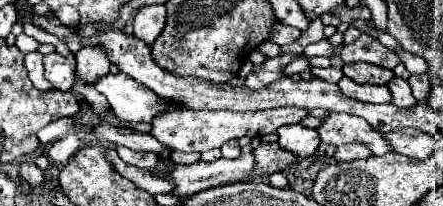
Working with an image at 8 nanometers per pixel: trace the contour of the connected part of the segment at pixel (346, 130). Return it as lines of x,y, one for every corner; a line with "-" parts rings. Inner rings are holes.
331,114
323,120
323,126
317,128
321,137
321,148
318,148
314,156
325,154
325,148
329,144
349,144
349,142
361,142
371,148
375,156
383,156
389,152
389,142
385,142
383,134
373,130
363,118
349,116
349,114

